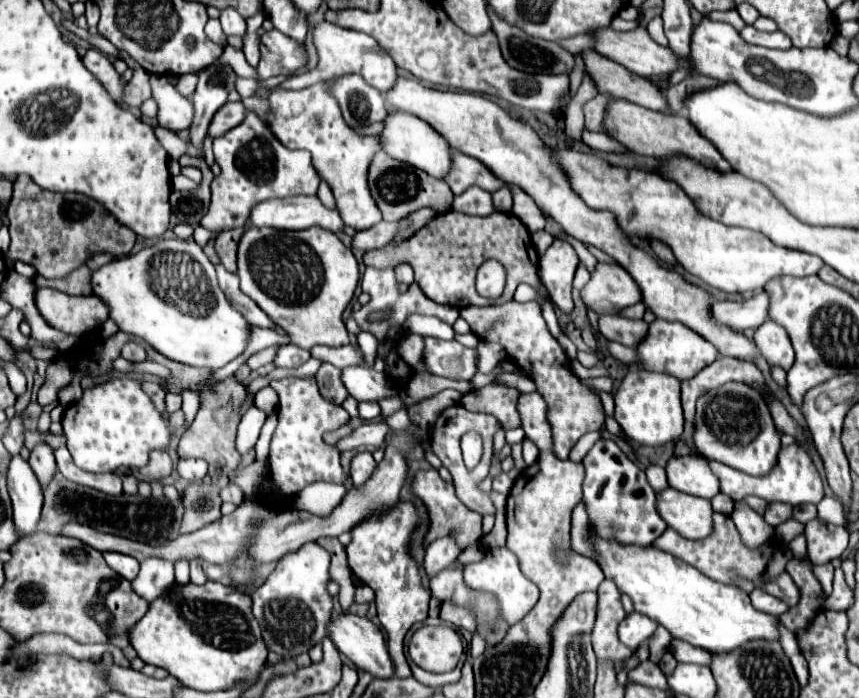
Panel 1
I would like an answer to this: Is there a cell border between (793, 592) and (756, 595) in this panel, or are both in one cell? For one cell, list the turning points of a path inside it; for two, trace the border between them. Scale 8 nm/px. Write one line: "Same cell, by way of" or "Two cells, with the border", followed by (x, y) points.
Two cells, with the border (761, 586), (764, 591), (767, 591), (770, 595), (773, 595), (774, 597), (781, 599), (782, 601), (785, 601), (791, 608)

